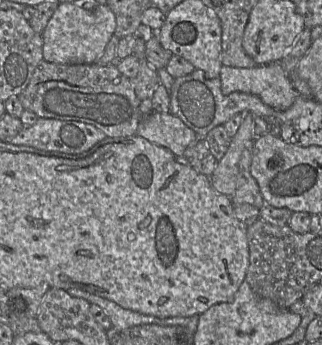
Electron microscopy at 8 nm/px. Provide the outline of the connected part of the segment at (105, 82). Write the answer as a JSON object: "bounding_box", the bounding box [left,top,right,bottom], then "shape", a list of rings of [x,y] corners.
{"bounding_box":[18,60,143,138],"shape":[[[42,60],[18,97],[24,109],[38,117],[90,124],[110,138],[136,135],[143,119],[131,80],[119,72],[116,62],[101,66],[97,63],[55,64]]]}

